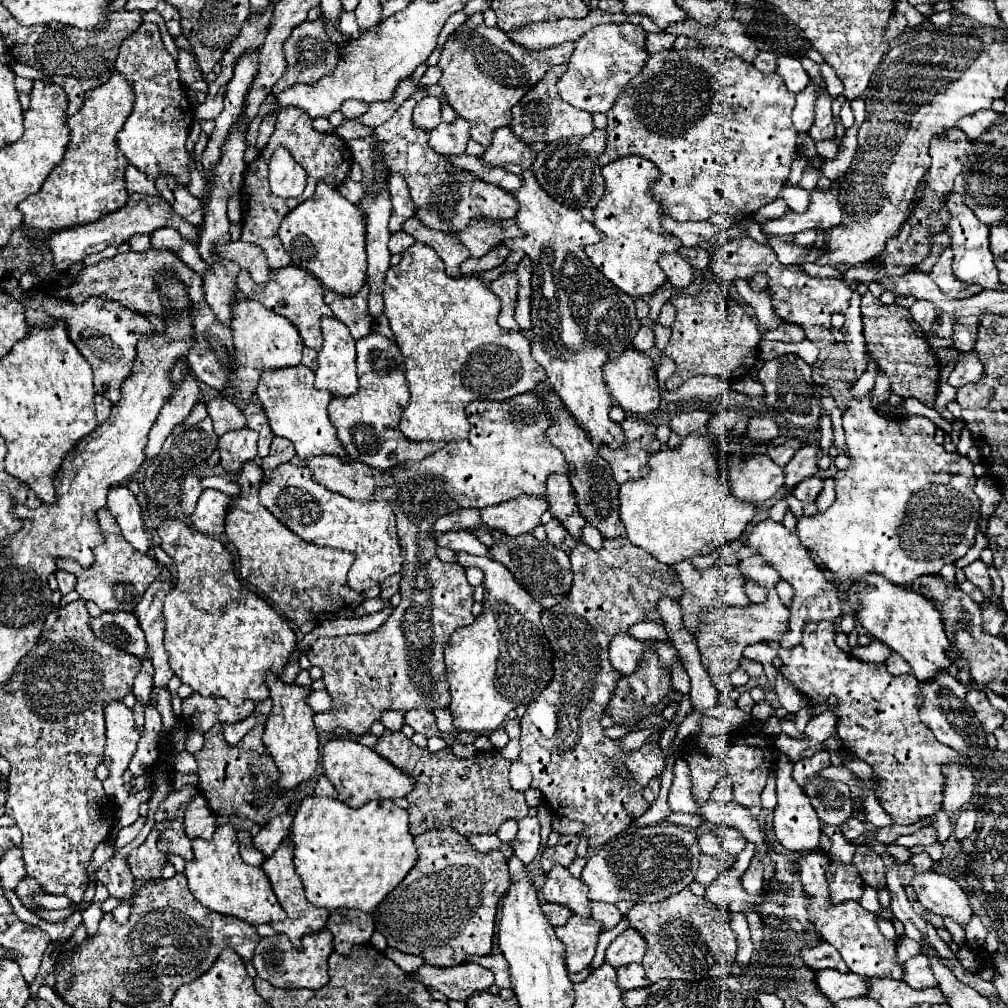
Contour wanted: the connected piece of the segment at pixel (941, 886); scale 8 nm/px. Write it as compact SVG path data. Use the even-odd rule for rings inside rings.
M935 869L915 871L913 889L925 909L937 915L949 915L961 925L965 925L973 913L967 893L957 885L957 881Z

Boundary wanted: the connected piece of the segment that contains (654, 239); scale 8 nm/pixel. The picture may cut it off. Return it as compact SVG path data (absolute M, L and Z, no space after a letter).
M629 155L607 163L601 173L605 177L605 193L593 211L593 223L599 231L607 231L607 237L595 245L587 245L585 253L591 263L629 297L649 295L667 281L663 269L657 265L657 255L681 247L679 239L661 227L659 217L663 211L649 195L649 183L659 177L659 169L649 159Z

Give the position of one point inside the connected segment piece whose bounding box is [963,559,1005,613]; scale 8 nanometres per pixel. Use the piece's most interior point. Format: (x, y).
(977, 573)

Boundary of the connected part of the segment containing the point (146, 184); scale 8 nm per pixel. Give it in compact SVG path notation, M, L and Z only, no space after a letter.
M127 165L125 167L125 187L127 187L127 193L145 193L145 195L157 195L157 189L155 189L155 183L139 173L139 169L135 169L133 165Z

